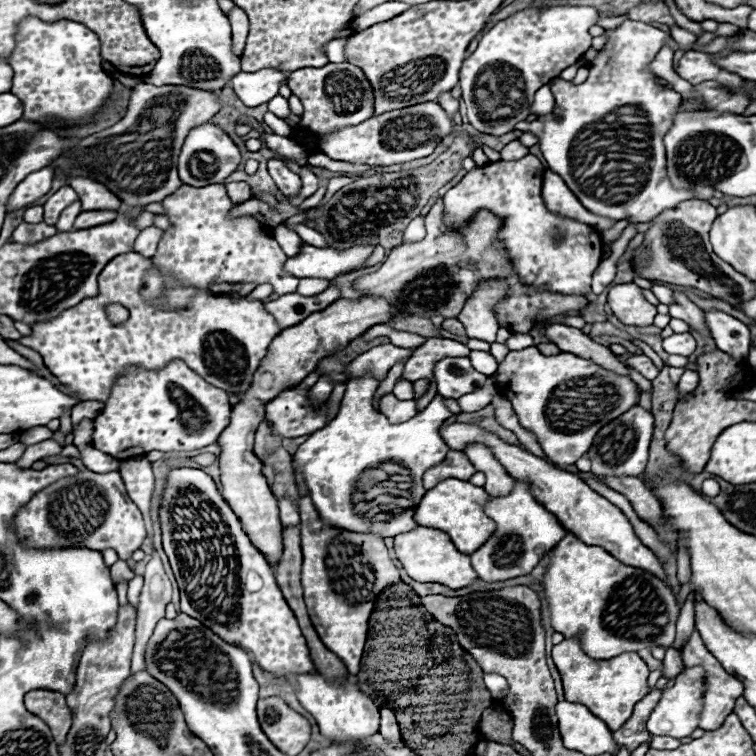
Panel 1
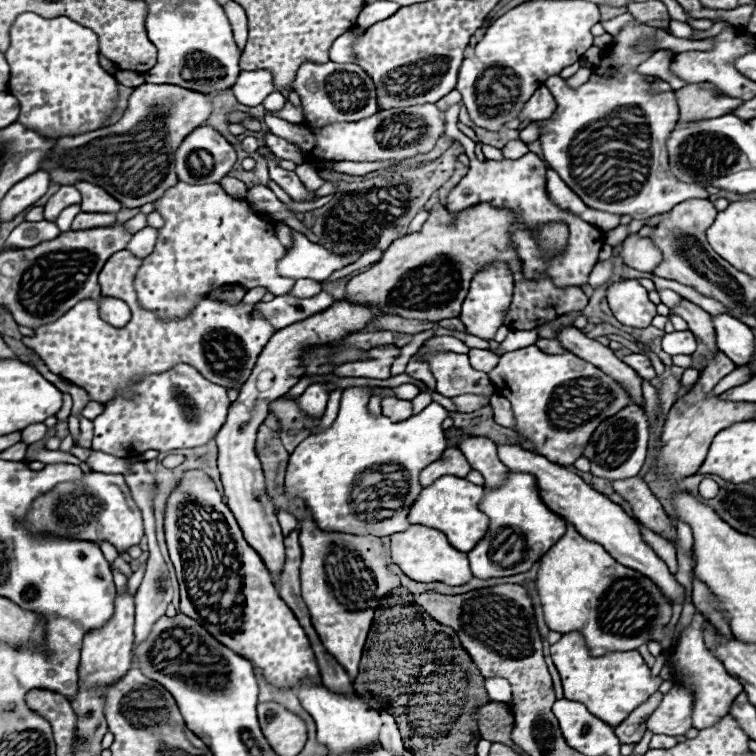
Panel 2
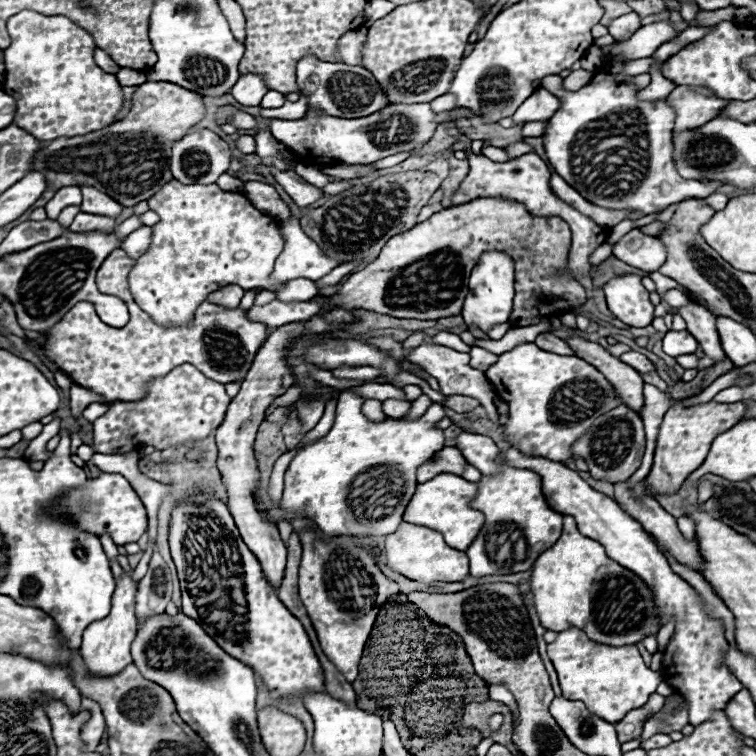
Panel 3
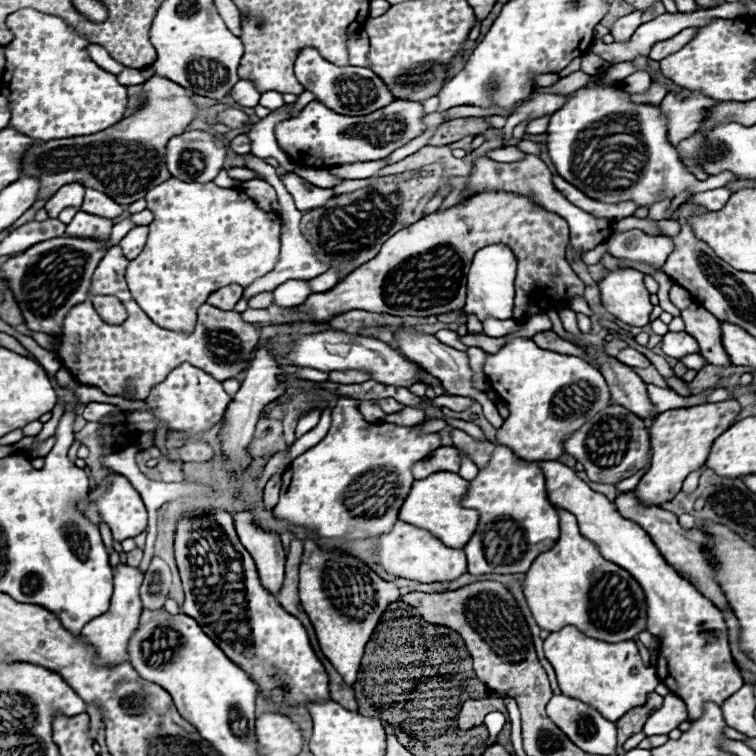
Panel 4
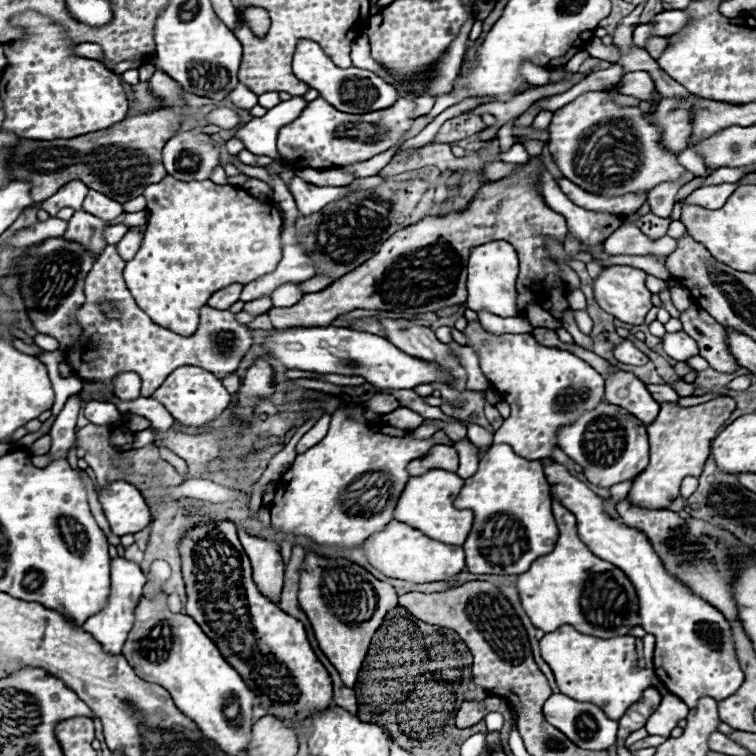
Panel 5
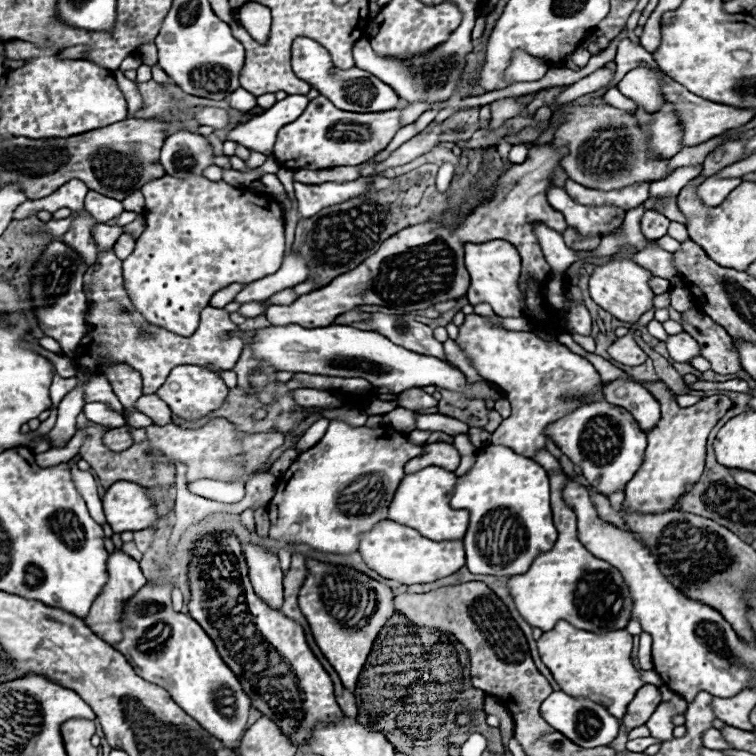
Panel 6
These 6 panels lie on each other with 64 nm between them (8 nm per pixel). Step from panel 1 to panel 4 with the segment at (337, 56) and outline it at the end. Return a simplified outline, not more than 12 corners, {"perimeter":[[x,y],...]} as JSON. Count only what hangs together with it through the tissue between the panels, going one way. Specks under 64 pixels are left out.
{"perimeter":[[357,32],[348,40],[352,66],[368,64],[369,38]]}

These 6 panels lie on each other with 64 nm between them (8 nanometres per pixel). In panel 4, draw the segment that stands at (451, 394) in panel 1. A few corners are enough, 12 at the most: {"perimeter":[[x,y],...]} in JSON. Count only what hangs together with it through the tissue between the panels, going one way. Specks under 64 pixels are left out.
{"perimeter":[[410,326],[394,340],[408,360],[426,368],[452,396],[482,404],[494,428],[504,420],[486,392],[472,388],[464,352]]}

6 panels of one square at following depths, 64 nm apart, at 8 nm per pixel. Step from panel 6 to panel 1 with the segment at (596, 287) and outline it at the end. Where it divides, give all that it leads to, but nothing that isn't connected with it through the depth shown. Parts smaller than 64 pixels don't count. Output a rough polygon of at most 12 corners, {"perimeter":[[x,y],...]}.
{"perimeter":[[634,282],[612,286],[608,304],[628,326],[652,326],[656,306]]}

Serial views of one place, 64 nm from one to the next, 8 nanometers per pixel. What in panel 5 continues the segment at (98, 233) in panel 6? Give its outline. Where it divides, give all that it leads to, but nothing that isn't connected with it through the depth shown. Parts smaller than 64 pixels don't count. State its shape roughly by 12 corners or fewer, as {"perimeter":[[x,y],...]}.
{"perimeter":[[124,224],[104,228],[106,244],[118,244],[128,226]]}

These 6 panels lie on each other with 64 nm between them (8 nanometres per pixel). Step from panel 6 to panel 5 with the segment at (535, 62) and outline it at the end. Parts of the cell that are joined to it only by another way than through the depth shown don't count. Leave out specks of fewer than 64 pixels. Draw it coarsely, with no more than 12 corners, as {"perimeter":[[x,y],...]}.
{"perimeter":[[520,64],[520,76],[534,86],[548,84],[548,70]]}

